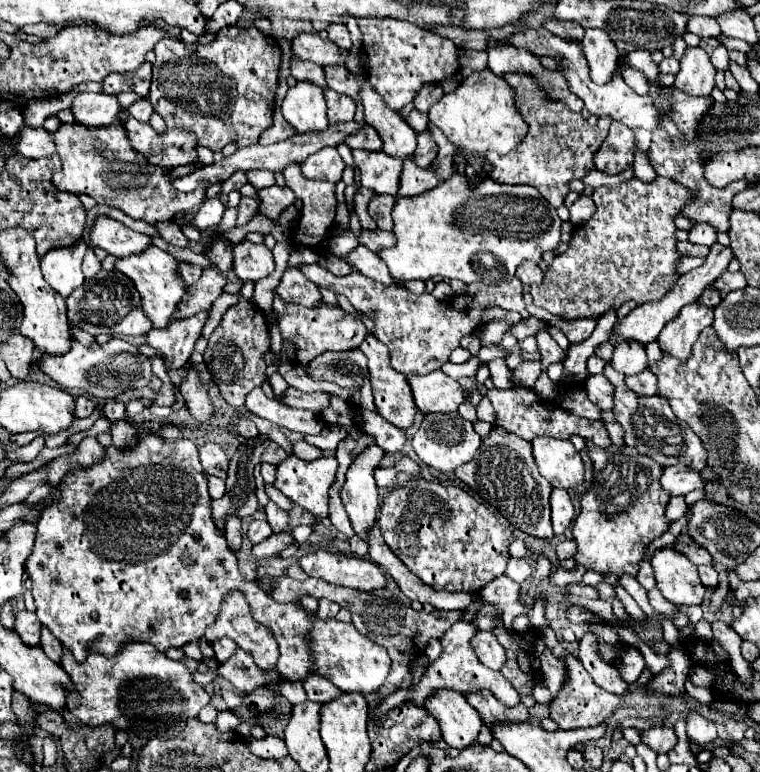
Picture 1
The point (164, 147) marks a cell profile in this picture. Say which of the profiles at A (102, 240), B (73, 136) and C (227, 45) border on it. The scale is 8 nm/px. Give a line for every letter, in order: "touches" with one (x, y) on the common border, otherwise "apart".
A: apart
B: touches (139, 150)
C: touches (185, 129)

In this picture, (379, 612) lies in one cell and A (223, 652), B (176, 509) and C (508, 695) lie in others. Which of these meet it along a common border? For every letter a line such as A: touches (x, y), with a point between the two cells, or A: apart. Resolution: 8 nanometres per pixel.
A: apart
B: touches (280, 602)
C: touches (449, 628)

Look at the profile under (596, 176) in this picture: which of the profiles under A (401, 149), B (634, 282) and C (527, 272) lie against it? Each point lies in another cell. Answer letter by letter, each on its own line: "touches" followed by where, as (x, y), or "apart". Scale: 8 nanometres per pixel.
A: apart
B: touches (616, 184)
C: apart

